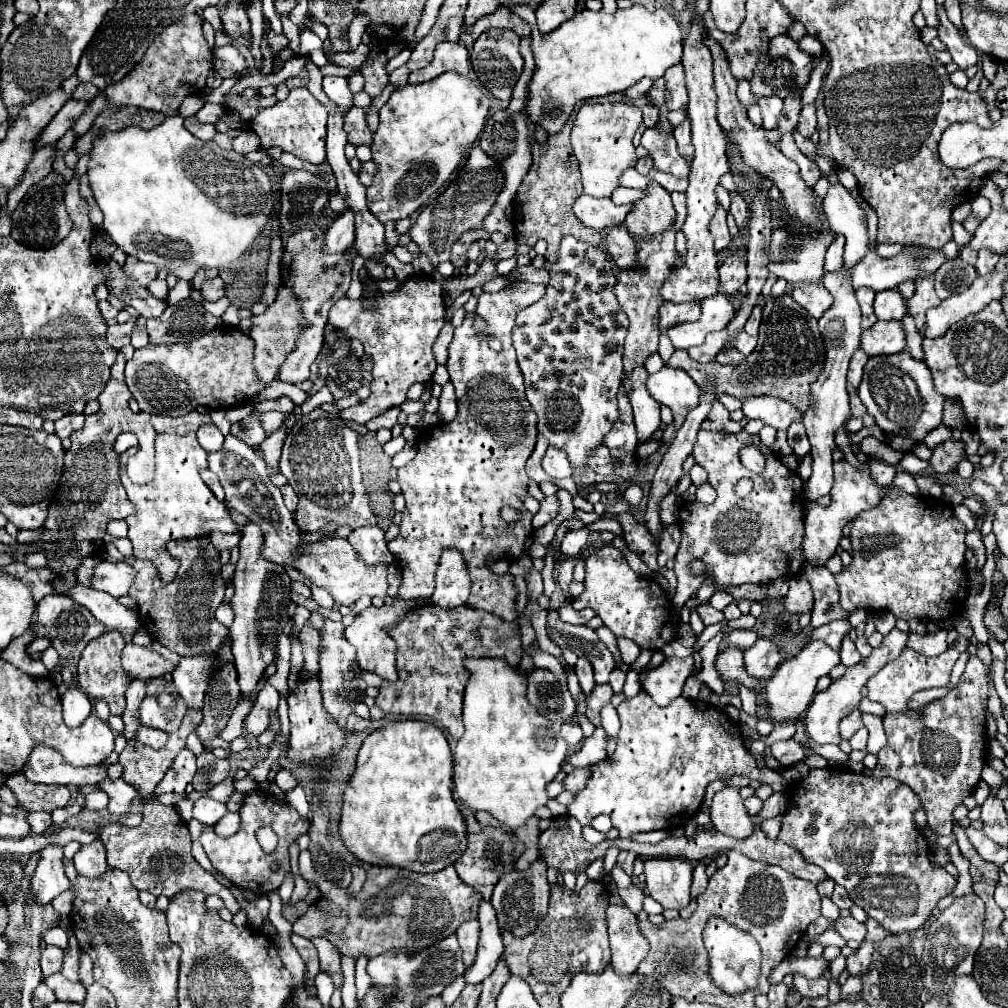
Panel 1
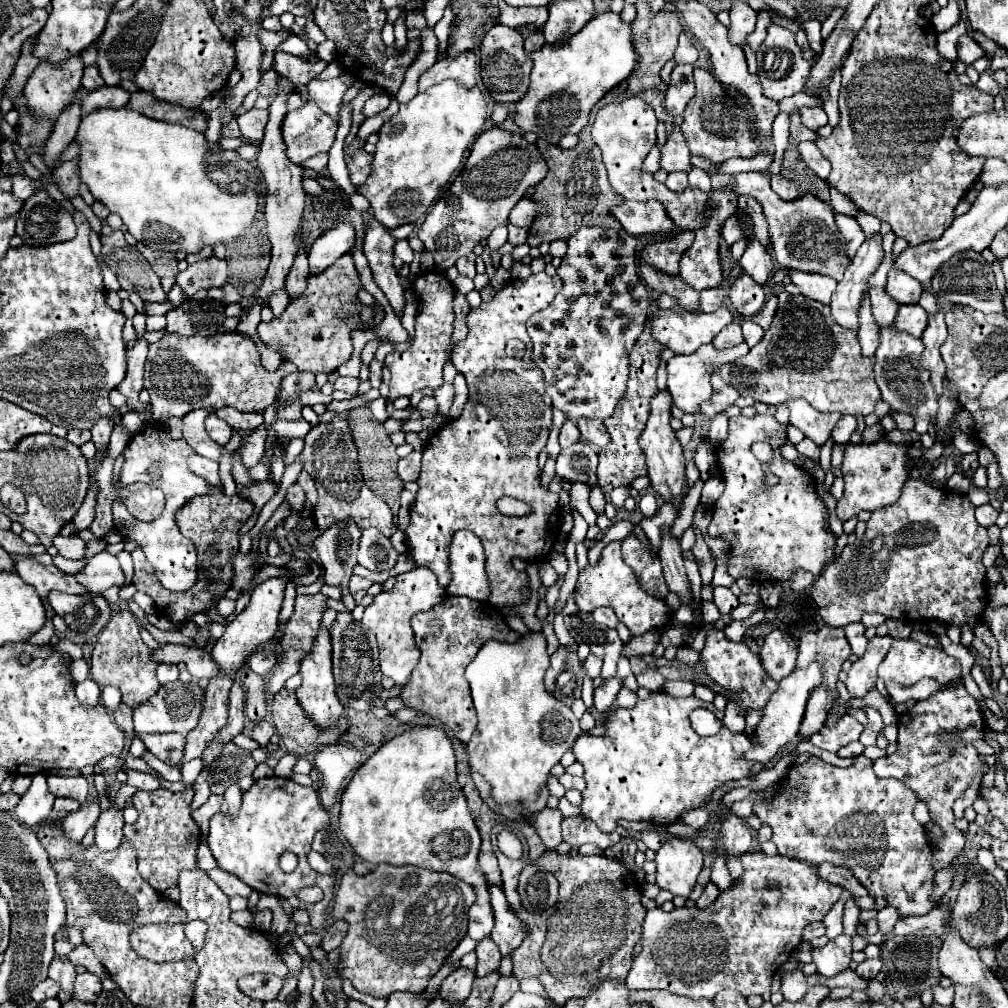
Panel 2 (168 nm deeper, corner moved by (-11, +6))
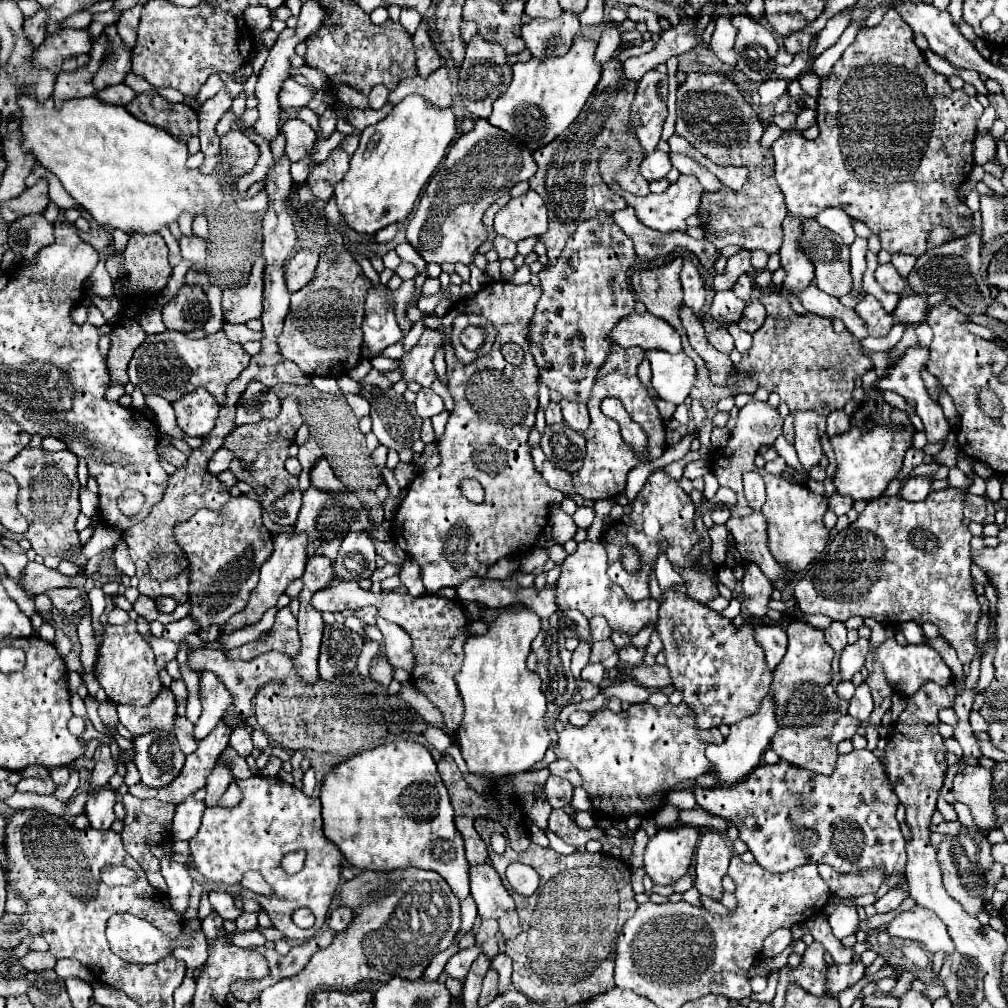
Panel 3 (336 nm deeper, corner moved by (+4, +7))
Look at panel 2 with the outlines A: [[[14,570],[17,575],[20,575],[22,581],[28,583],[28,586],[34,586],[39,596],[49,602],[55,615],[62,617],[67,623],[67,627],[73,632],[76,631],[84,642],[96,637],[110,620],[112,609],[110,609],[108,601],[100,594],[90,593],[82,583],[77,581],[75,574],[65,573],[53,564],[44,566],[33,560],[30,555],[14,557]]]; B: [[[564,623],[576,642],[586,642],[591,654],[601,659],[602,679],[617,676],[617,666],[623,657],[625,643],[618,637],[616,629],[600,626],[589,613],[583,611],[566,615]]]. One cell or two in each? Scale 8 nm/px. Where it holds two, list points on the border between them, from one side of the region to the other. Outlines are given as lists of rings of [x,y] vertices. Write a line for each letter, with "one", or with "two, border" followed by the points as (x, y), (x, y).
A: two, border (90, 593), (68, 593), (54, 589), (45, 599)
B: one

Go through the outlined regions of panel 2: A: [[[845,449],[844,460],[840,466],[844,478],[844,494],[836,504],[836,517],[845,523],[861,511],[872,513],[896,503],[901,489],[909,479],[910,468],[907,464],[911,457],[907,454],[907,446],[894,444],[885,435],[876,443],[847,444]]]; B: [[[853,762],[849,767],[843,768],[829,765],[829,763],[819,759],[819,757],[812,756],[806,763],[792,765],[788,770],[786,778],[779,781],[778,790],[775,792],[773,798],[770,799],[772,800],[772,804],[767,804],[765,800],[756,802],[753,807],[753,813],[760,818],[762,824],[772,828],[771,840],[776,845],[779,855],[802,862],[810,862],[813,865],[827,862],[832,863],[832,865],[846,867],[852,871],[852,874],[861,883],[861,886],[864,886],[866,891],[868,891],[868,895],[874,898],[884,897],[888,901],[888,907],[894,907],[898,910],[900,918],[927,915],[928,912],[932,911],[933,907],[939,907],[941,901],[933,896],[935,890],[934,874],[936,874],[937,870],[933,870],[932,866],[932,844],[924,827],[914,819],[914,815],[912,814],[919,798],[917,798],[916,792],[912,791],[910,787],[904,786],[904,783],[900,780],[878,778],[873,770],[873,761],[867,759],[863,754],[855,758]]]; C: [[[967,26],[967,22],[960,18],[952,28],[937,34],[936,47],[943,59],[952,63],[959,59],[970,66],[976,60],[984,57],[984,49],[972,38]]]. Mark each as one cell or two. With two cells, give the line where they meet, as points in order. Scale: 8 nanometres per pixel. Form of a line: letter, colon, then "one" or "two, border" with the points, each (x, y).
A: one
B: one
C: two, border (969, 32), (965, 33), (956, 42), (957, 58)

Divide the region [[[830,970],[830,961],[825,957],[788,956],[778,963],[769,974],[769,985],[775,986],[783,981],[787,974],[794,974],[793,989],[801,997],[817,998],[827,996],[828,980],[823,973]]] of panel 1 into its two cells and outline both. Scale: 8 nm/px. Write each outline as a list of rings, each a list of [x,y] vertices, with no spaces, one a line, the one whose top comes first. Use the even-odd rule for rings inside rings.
[[[788,956],[784,961],[778,963],[769,974],[769,985],[775,986],[783,981],[787,974],[798,974],[806,979],[824,977],[823,973],[830,970],[830,961],[825,957],[794,957]]]
[[[794,974],[793,989],[801,995],[801,997],[817,998],[827,996],[828,980],[825,977],[814,979],[806,979],[801,975]]]

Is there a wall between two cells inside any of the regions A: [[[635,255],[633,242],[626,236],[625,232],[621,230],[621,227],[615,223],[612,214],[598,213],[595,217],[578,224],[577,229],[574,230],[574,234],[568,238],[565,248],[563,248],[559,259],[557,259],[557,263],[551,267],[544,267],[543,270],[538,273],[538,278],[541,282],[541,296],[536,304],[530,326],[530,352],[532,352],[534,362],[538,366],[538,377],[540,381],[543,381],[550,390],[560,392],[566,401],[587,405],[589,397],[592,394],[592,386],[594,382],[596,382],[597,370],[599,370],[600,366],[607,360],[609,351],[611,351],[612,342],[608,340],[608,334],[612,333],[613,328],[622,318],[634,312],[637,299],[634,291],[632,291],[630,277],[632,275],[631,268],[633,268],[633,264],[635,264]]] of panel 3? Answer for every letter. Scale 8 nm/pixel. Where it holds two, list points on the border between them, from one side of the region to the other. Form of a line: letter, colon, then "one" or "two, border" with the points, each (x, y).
A: one

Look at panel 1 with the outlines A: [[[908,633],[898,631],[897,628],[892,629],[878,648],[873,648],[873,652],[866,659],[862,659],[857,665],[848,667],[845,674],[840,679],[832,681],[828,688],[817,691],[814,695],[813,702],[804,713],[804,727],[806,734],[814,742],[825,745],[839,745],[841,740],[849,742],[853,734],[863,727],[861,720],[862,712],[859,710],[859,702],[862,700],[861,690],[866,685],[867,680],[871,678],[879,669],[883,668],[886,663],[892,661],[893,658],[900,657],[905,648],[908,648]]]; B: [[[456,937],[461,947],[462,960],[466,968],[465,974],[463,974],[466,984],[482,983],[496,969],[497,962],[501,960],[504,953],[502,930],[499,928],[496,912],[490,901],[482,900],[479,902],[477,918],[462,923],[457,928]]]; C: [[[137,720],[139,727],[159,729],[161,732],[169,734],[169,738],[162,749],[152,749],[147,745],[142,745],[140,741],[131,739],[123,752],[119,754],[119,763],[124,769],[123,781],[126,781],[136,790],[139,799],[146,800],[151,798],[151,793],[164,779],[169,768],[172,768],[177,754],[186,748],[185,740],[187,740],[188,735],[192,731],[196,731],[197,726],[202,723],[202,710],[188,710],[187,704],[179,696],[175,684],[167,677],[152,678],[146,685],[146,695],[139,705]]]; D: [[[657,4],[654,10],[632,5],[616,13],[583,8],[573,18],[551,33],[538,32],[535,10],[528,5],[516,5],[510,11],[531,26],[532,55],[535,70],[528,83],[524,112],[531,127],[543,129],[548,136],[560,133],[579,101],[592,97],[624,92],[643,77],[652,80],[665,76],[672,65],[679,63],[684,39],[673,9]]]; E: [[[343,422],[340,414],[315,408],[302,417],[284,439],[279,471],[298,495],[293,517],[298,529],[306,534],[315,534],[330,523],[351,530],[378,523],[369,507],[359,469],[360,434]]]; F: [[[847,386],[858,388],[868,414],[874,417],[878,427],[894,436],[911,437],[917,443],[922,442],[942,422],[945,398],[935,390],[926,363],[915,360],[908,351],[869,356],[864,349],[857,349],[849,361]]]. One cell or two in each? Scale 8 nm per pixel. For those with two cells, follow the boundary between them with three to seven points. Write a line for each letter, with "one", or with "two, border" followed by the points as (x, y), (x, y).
A: two, border (858, 708), (851, 711), (838, 724), (839, 736), (842, 739)
B: two, border (476, 918), (479, 924), (476, 953), (473, 962), (466, 968)
C: two, border (188, 710), (183, 715), (178, 728), (169, 734)
D: one
E: one
F: two, border (870, 356), (862, 369), (858, 387)

